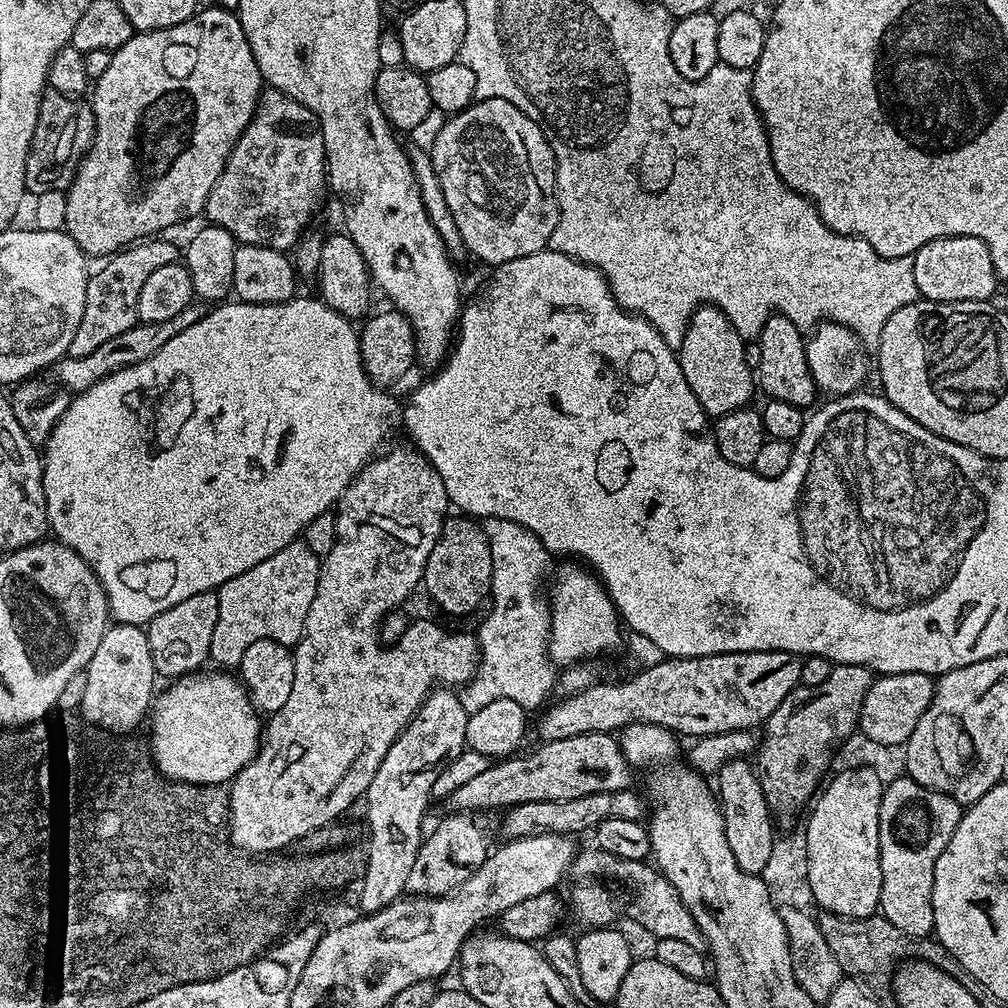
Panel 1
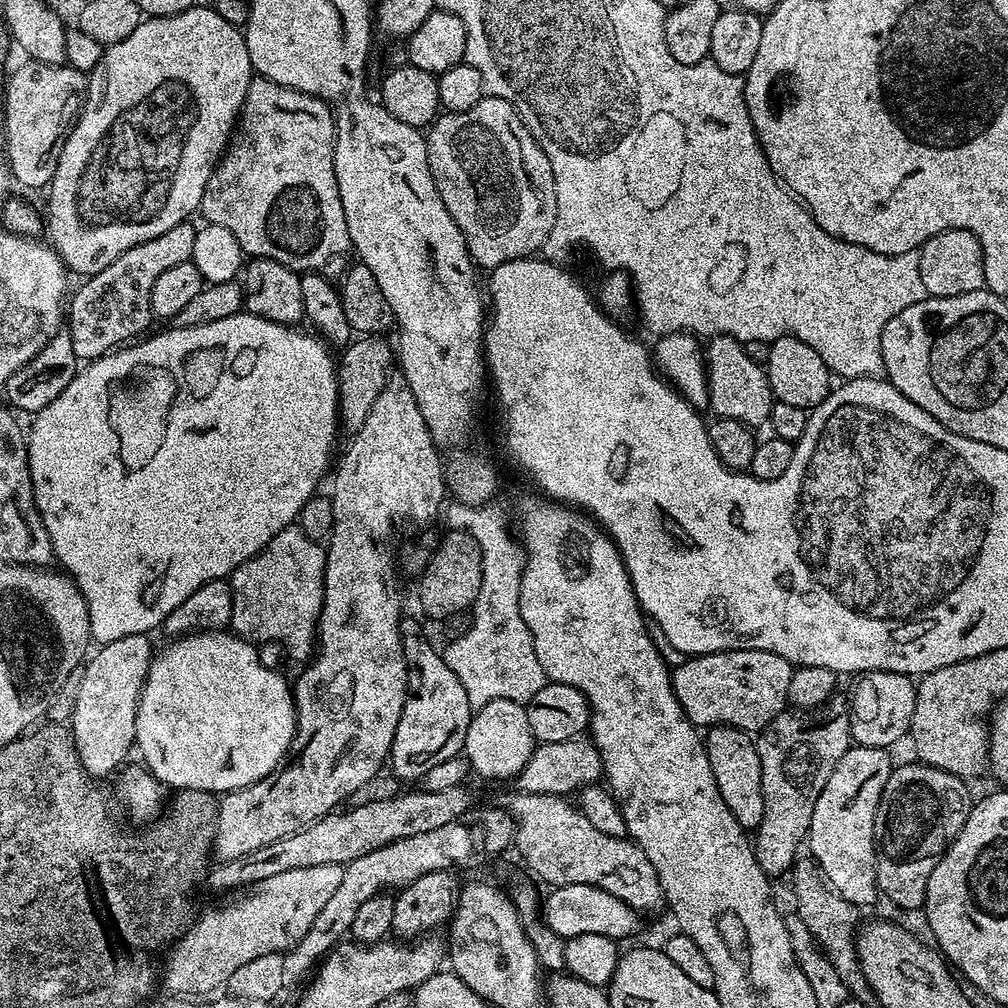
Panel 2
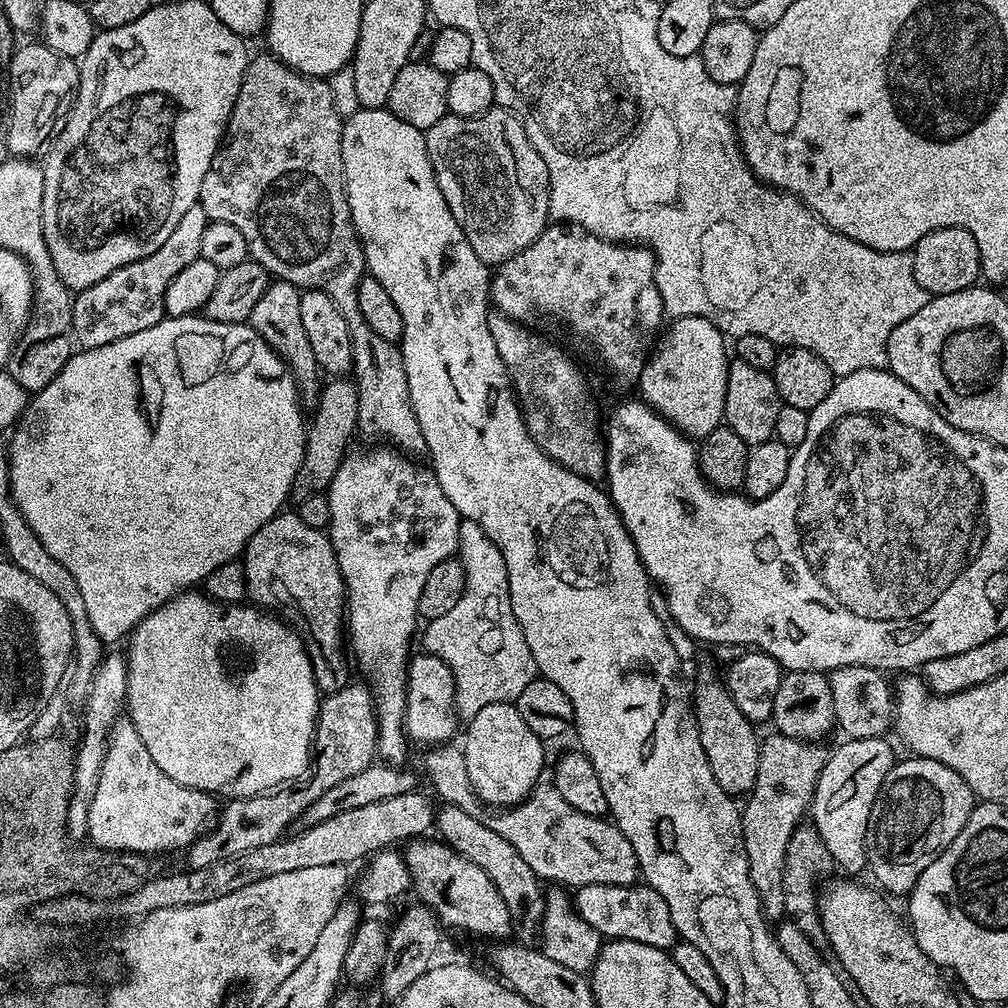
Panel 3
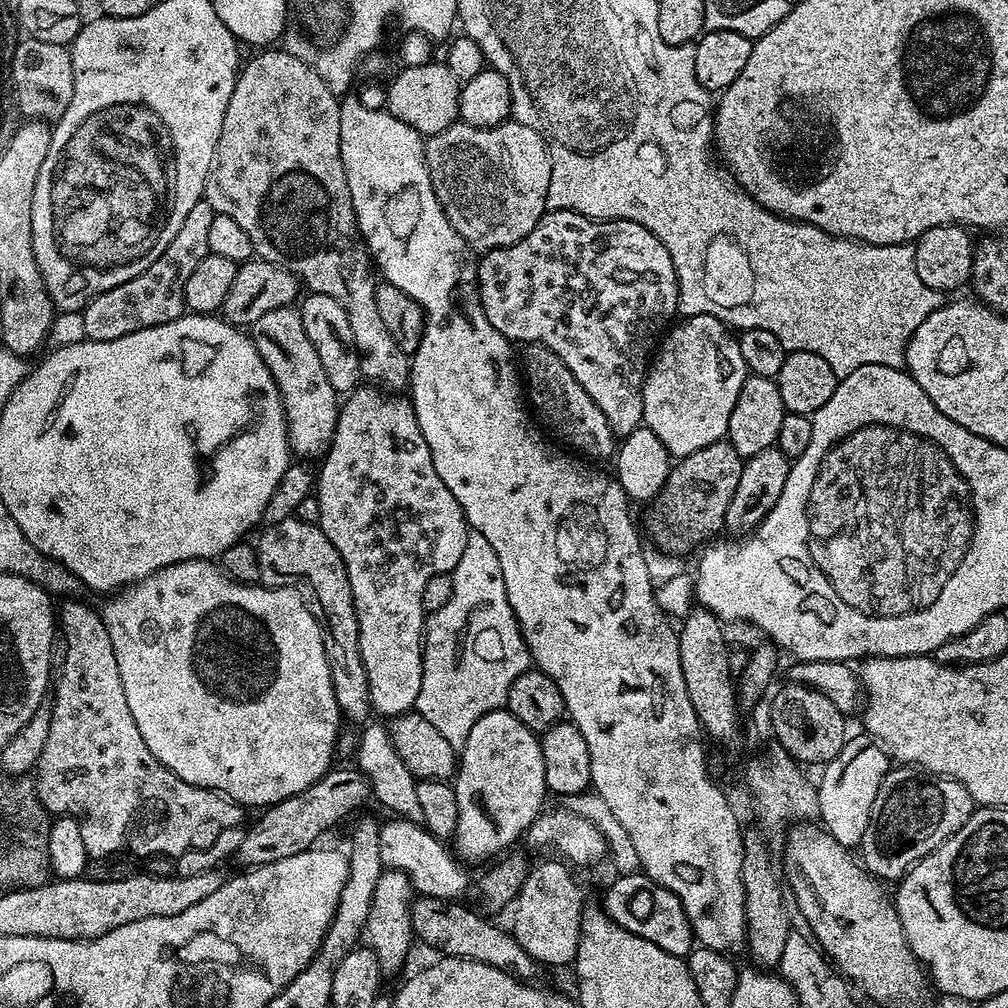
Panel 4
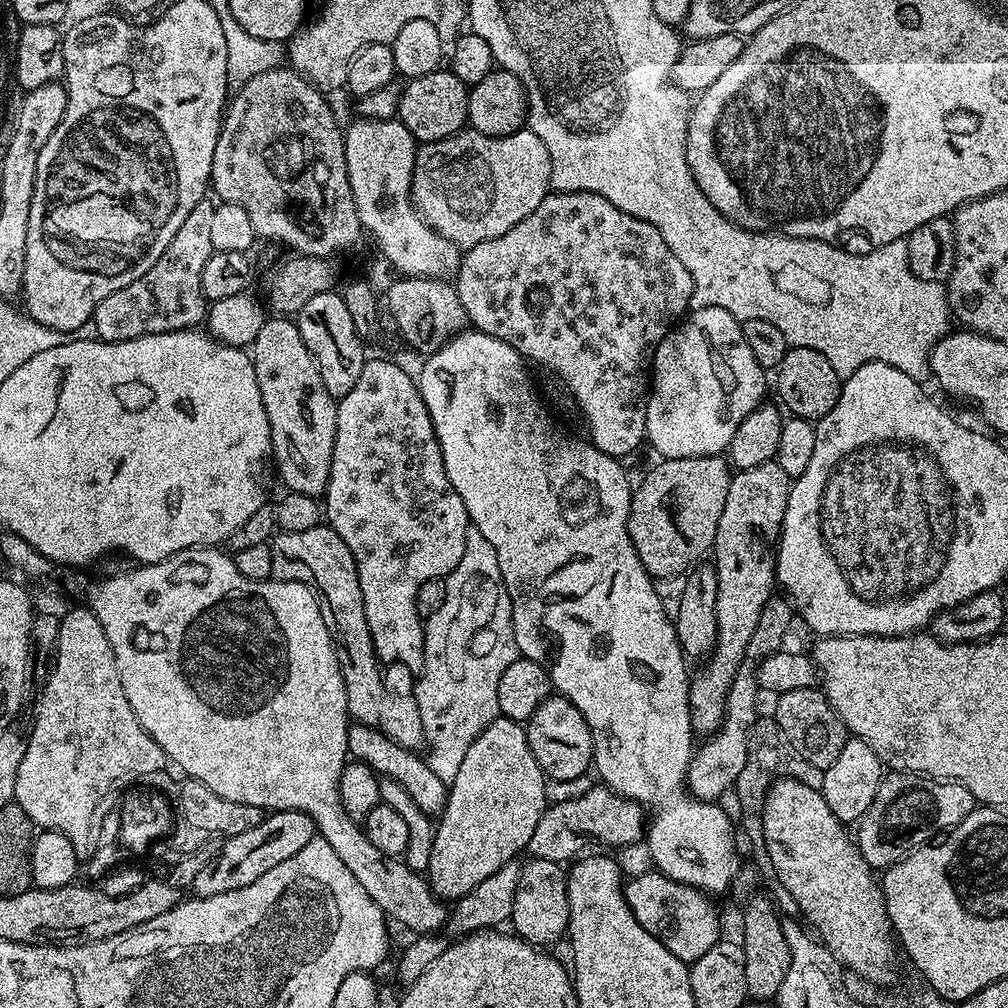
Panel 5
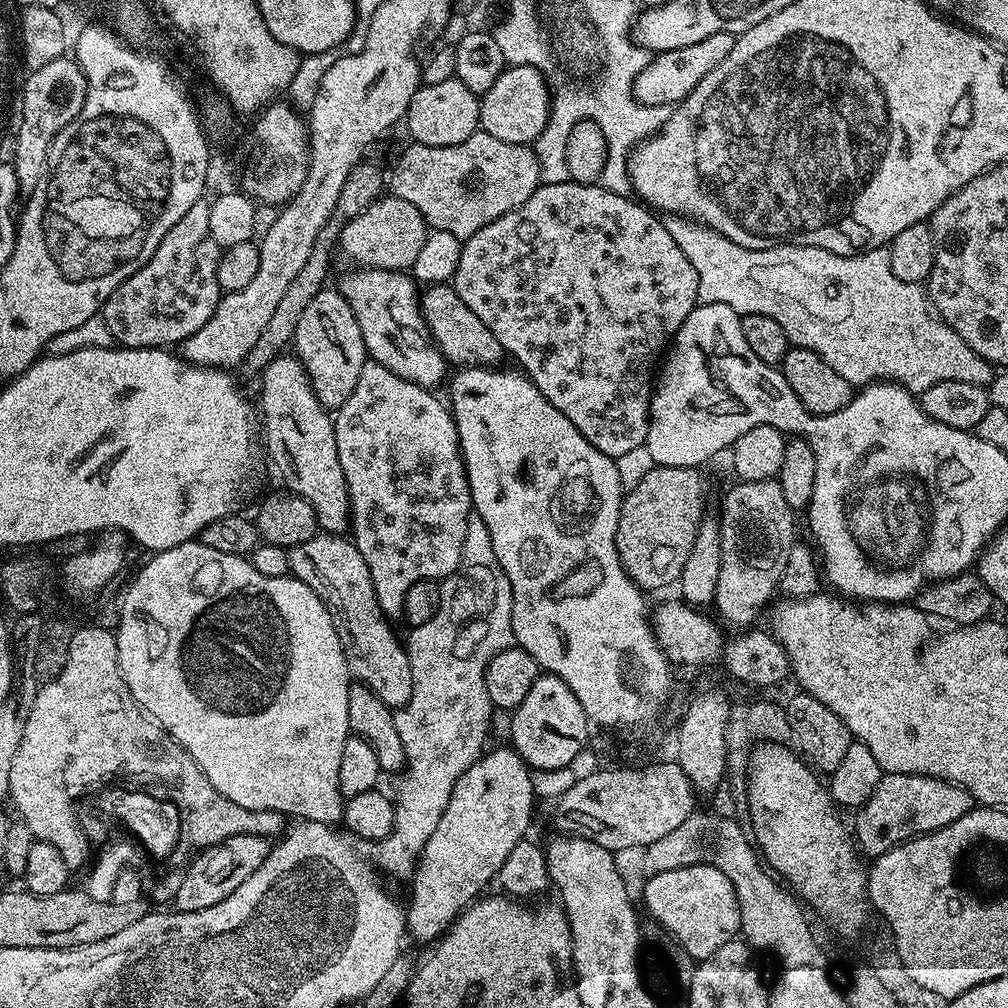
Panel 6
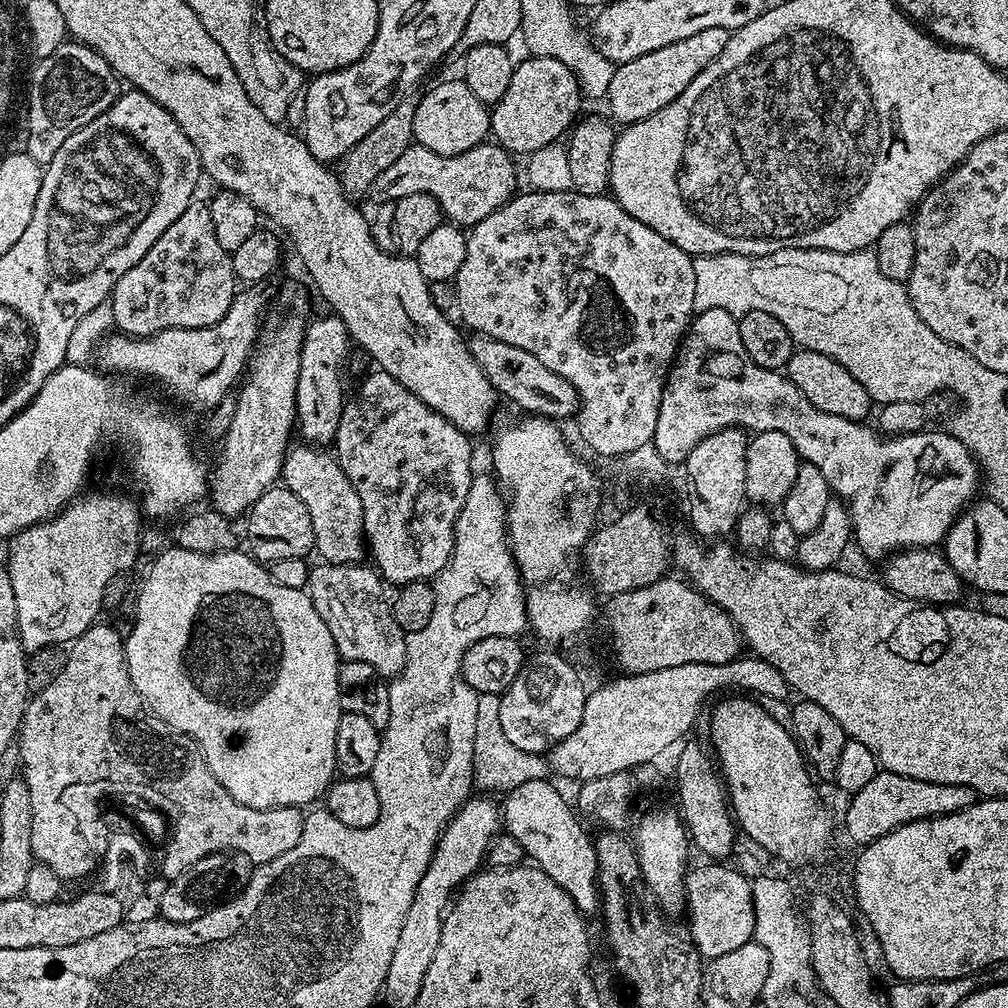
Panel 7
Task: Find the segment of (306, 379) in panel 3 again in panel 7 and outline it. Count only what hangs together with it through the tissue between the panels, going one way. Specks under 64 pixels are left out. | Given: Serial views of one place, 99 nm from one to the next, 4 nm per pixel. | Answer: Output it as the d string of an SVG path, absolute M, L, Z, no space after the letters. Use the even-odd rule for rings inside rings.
M296 443L289 447L284 459L282 484L302 498L310 514L310 522L314 522L315 555L320 555L319 559L329 564L361 563L366 556L366 537L358 490L350 486L350 478L346 478L331 451L311 443Z

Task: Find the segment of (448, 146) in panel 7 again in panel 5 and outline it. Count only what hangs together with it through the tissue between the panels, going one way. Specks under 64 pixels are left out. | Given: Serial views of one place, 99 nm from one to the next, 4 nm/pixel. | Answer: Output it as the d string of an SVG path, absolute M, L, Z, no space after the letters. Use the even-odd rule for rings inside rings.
M437 70L424 77L414 77L404 85L406 85L405 88L399 89L398 92L398 119L420 144L429 144L435 140L453 136L468 124L469 85L463 84L451 70Z

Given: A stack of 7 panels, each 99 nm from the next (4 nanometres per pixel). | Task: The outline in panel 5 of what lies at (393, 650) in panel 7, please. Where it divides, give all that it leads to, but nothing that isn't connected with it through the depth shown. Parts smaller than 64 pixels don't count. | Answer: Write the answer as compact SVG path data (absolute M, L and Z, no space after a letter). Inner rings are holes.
M317 526L297 532L277 531L270 541L270 547L273 577L302 582L316 593L322 618L336 646L336 657L340 660L349 717L355 723L377 728L386 734L386 738L398 742L398 746L419 749L424 744L424 731L422 714L418 714L418 702L415 695L395 696L384 685L384 676L380 673L382 661L376 656L370 626L366 626L362 585L358 583L358 566L354 562L354 554L350 554L350 546L346 546L346 542L342 542L332 528Z

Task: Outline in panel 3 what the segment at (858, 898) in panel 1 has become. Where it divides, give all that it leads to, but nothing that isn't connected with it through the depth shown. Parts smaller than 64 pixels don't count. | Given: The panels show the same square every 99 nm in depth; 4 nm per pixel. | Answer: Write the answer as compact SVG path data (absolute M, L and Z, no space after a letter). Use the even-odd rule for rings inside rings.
M875 736L874 738L862 738L861 740L850 740L845 739L843 741L844 745L841 748L832 748L829 758L824 763L824 768L820 772L820 777L818 778L818 782L816 783L816 793L812 795L812 807L810 809L810 820L811 823L815 824L816 829L818 830L818 834L822 838L822 842L826 846L826 850L828 851L828 855L830 857L831 863L836 863L838 867L845 868L845 873L848 874L856 874L852 872L860 872L865 871L867 862L868 862L868 823L870 822L870 814L874 810L874 802L878 798L878 794L880 793L880 787L882 786L882 782L886 778L886 774L889 770L892 769L892 765L894 763L894 757L892 757L892 748L887 744L887 739L881 738L879 736Z

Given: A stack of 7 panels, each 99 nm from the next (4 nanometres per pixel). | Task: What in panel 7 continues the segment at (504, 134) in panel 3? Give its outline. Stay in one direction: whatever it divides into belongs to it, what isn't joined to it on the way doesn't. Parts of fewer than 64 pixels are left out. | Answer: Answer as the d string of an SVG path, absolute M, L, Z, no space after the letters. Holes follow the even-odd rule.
M495 142L479 144L466 150L466 154L457 156L434 154L434 150L426 150L421 144L413 143L404 154L399 155L386 170L382 171L378 178L375 178L370 196L376 199L376 202L383 202L406 198L406 194L430 194L440 204L449 221L460 226L471 226L482 222L482 218L494 214L494 210L498 210L507 200L512 199L517 191L515 162L517 163L513 153L506 151L501 144Z

